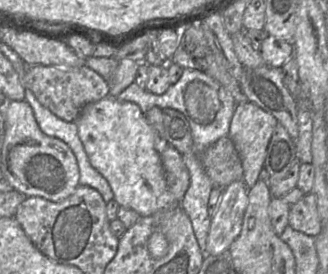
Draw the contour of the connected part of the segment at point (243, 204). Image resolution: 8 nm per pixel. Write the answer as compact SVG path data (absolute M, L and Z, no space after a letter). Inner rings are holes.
M243 179L234 181L223 189L210 222L205 255L218 255L229 250L240 234L248 204L248 190Z

